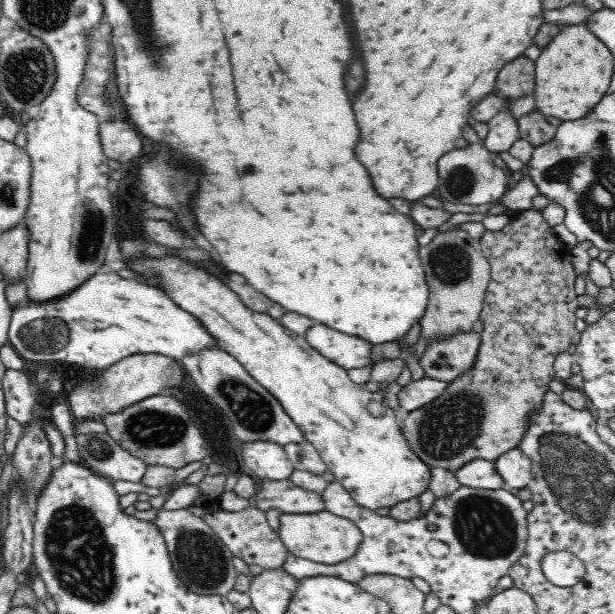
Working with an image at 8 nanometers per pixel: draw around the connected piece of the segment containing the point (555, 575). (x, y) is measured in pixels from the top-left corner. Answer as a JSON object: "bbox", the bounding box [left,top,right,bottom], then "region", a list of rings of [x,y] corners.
{"bbox":[540,550,585,588],"region":[[[564,550],[543,555],[540,565],[546,579],[562,588],[579,585],[585,575],[584,562],[576,554]]]}

